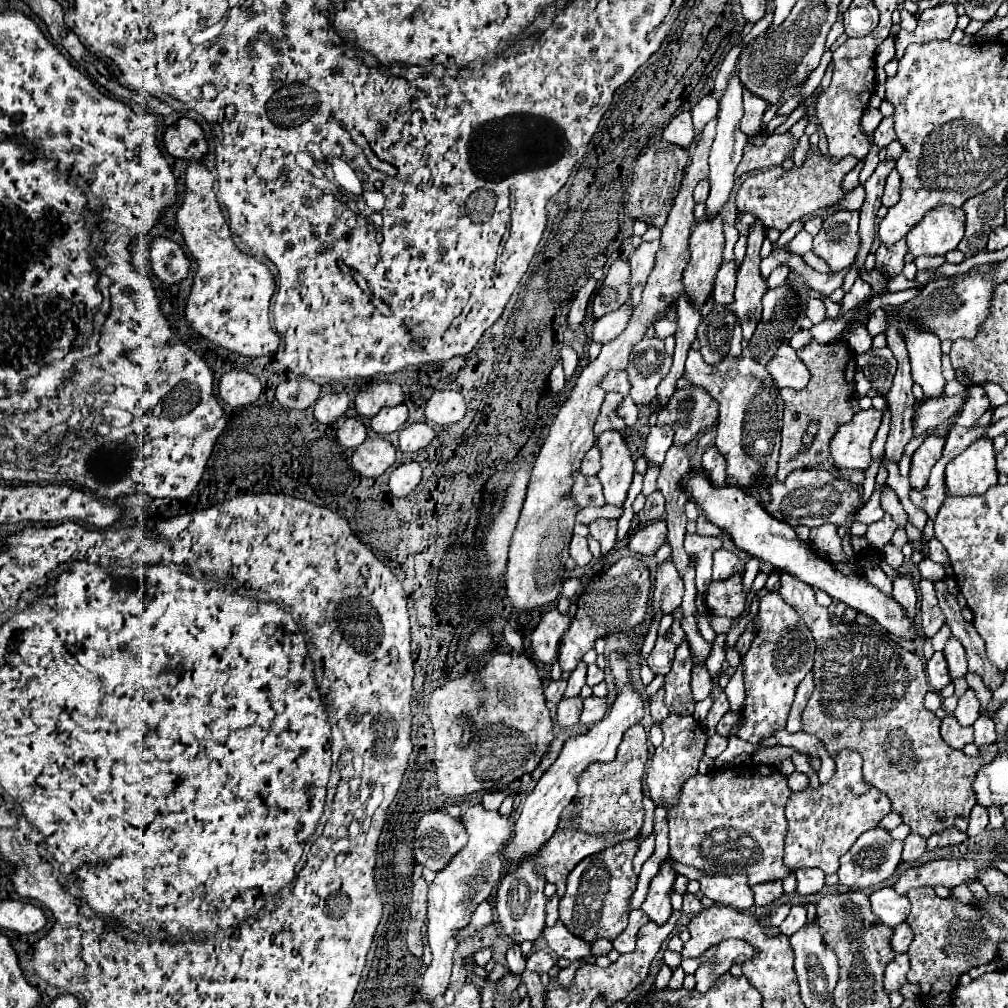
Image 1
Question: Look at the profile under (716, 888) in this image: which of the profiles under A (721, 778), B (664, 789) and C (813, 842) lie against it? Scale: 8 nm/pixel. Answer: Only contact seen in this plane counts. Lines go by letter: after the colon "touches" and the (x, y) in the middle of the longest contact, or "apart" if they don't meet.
A: touches (730, 874)
B: apart
C: apart

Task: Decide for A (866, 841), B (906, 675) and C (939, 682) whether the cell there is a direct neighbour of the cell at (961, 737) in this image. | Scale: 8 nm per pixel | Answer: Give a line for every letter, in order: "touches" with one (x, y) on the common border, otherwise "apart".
A: apart
B: touches (950, 746)
C: apart

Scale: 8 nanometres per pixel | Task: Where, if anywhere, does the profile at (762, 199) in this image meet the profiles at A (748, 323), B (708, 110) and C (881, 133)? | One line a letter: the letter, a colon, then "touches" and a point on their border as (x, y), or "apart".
A: touches (761, 222)
B: apart
C: apart

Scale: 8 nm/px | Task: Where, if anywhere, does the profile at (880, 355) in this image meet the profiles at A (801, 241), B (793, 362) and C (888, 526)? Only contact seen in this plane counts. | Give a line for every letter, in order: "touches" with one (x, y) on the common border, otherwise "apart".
A: apart
B: apart
C: apart

